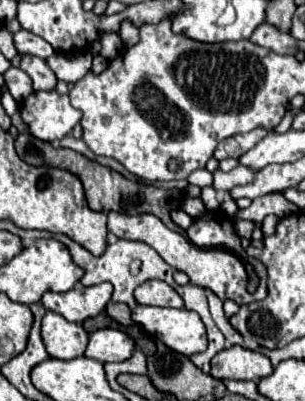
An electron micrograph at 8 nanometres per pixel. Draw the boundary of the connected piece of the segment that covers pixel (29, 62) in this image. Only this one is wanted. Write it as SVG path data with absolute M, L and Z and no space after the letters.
M24 55L20 68L32 78L34 90L54 90L56 88L56 74L50 70L50 66L36 56Z

